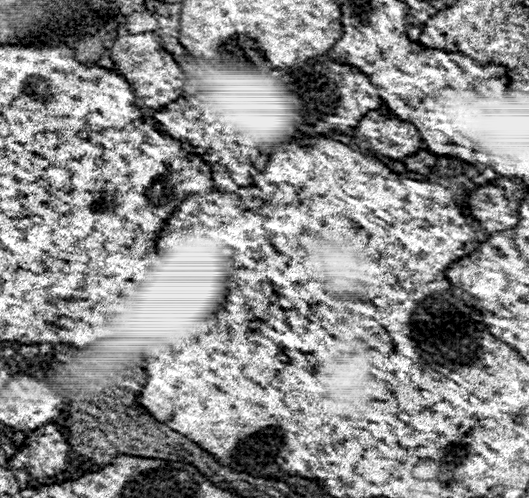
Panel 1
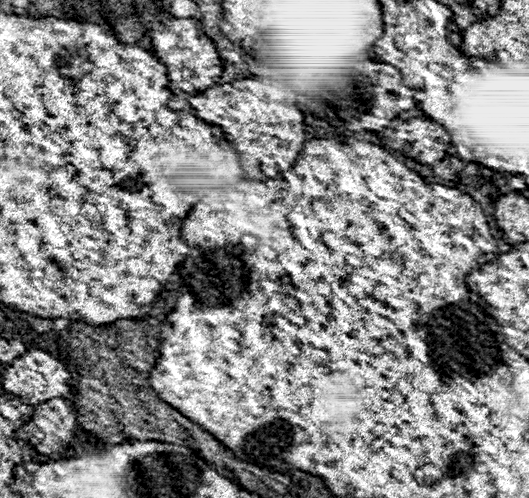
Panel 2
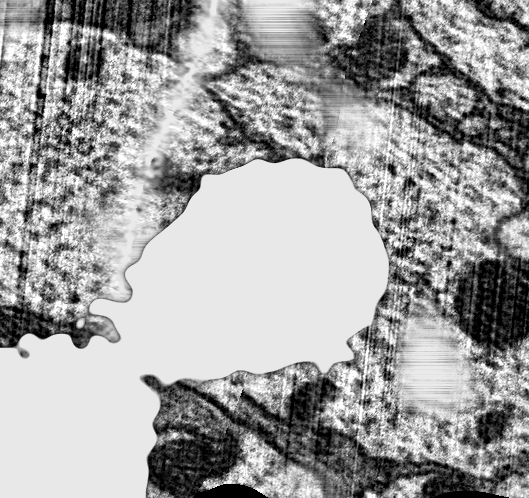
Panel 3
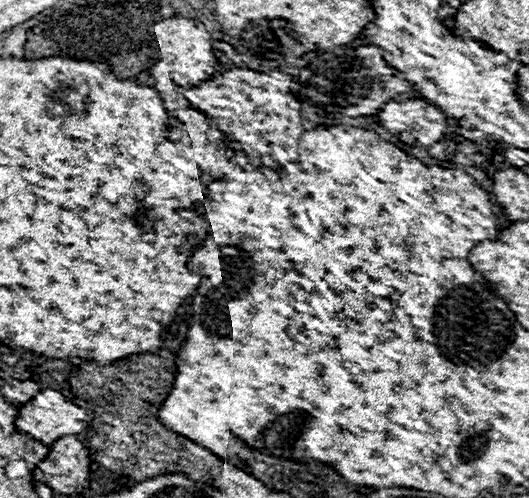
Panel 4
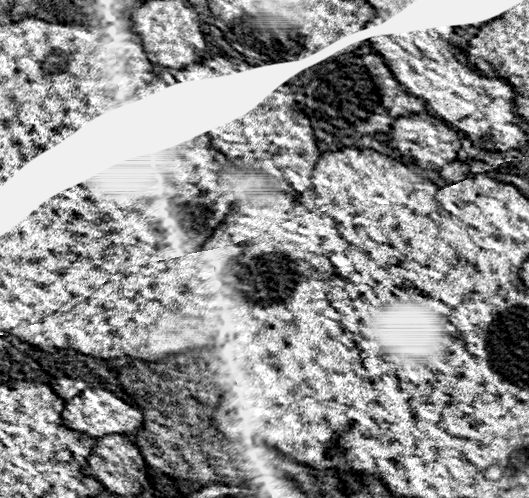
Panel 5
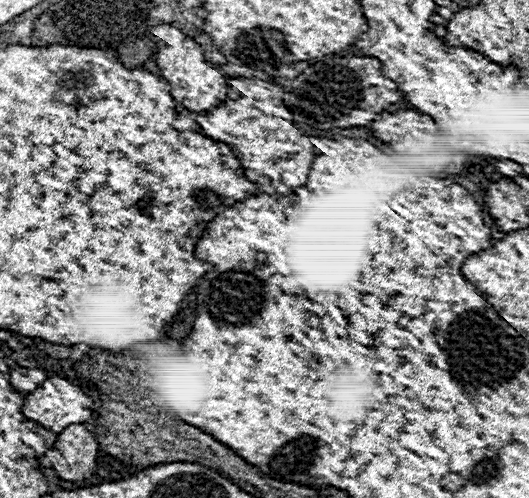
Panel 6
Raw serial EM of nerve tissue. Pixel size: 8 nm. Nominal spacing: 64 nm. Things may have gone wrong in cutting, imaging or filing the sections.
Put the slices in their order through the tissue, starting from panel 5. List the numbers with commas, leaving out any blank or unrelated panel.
5, 3, 4, 6, 2, 1

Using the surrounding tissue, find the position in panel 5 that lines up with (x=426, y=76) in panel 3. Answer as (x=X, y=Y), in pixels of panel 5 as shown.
(x=406, y=121)

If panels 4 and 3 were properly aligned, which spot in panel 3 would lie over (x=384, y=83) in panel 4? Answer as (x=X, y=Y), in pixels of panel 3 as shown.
(x=416, y=56)

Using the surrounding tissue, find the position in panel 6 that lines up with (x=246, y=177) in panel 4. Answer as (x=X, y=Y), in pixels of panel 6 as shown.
(x=258, y=204)

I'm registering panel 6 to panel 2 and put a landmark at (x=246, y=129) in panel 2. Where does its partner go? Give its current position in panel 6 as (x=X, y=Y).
(x=254, y=145)

